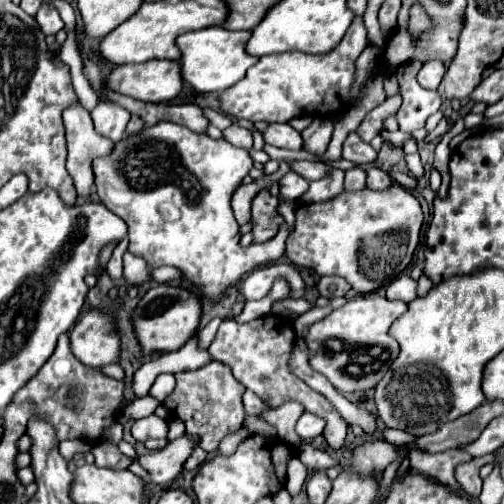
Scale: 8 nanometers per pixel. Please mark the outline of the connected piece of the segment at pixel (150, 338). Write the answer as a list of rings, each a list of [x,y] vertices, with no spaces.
[[[158,284],[144,294],[144,298],[140,300],[140,304],[132,314],[132,320],[144,352],[152,354],[182,348],[196,334],[200,326],[200,316],[202,316],[202,298],[198,294],[182,286]]]

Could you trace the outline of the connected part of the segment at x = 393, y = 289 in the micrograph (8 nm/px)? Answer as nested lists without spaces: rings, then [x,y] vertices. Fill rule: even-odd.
[[[402,274],[400,278],[396,278],[388,290],[386,290],[386,298],[388,300],[402,300],[402,302],[412,302],[416,298],[416,282],[408,276]]]

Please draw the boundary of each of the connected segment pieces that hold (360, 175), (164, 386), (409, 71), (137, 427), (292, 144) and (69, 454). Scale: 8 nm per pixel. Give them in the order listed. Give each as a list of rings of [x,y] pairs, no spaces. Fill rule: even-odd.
[[[362,168],[346,170],[346,182],[344,182],[346,190],[360,190],[364,186],[366,186],[366,172]]]
[[[162,374],[162,376],[158,376],[158,380],[154,382],[154,386],[150,388],[150,396],[156,398],[158,402],[164,402],[164,398],[174,390],[174,386],[176,386],[174,376],[172,376],[172,374]]]
[[[410,62],[403,65],[396,72],[400,92],[404,98],[400,110],[396,112],[396,120],[398,120],[398,128],[402,132],[410,134],[418,128],[424,128],[426,118],[440,110],[442,98],[438,96],[438,92],[430,92],[416,82],[418,68],[422,66],[420,62]]]
[[[150,414],[146,418],[140,418],[132,426],[132,436],[138,442],[146,442],[148,438],[166,438],[168,434],[168,424],[166,420]]]
[[[268,124],[264,132],[266,144],[288,148],[288,150],[300,150],[302,148],[302,136],[296,132],[290,124]]]
[[[66,439],[60,441],[58,445],[58,449],[60,454],[67,460],[71,460],[75,453],[78,452],[88,452],[90,451],[92,446],[81,439]]]

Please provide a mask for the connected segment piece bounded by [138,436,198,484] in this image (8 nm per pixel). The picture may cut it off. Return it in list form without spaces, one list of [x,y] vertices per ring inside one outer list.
[[[180,436],[174,442],[168,442],[162,450],[140,456],[138,462],[150,474],[150,480],[154,484],[166,484],[168,480],[176,478],[182,472],[182,466],[196,444],[198,438]]]

